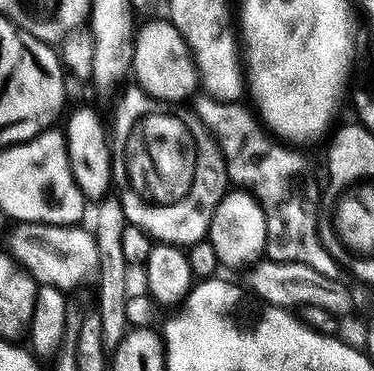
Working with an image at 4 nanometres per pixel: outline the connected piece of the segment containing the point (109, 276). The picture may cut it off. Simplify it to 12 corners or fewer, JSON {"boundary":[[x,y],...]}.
{"boundary":[[108,195],[84,214],[99,248],[101,343],[109,355],[126,335],[127,216]]}

